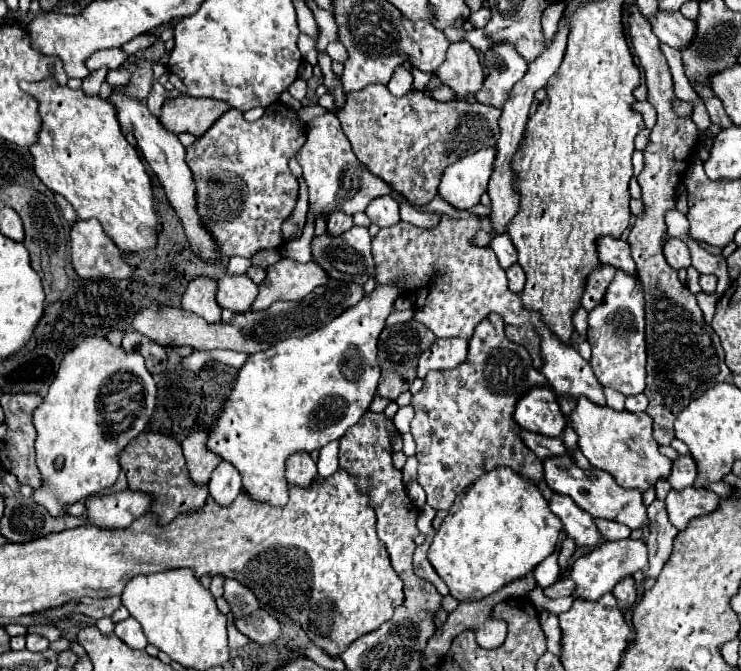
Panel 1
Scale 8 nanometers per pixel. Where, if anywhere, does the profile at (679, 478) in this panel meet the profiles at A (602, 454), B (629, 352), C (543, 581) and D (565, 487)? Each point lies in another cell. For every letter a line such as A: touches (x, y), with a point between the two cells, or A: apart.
A: touches (670, 469)
B: apart
C: apart
D: apart

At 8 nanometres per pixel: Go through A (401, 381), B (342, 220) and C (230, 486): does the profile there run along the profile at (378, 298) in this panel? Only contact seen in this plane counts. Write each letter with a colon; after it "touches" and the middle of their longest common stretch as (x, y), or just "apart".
A: touches (378, 361)
B: apart
C: touches (237, 469)

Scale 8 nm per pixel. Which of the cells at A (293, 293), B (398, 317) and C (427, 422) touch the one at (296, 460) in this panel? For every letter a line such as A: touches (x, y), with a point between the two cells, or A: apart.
A: apart
B: apart
C: apart

